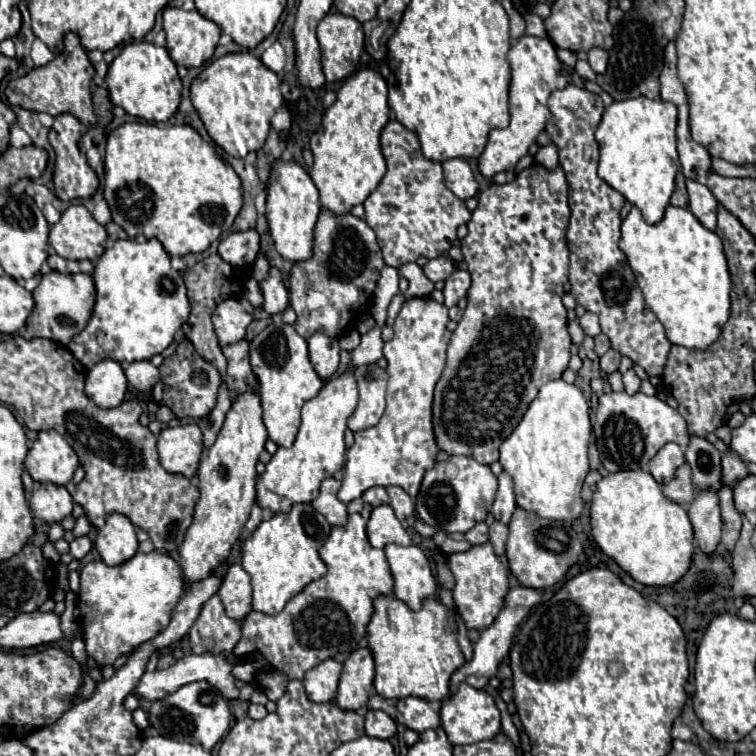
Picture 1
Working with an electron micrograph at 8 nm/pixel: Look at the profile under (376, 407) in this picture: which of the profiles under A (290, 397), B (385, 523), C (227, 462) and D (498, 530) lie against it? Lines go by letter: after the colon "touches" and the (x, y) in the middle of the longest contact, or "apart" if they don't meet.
A: apart
B: apart
C: apart
D: apart

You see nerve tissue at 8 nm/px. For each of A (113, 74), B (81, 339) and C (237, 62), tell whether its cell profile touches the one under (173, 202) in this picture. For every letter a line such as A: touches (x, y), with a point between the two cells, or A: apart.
A: touches (156, 123)
B: touches (160, 244)
C: touches (218, 148)

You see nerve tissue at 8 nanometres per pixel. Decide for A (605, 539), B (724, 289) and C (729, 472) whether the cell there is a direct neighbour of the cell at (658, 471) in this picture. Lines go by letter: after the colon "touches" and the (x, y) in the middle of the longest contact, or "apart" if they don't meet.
A: touches (653, 478)
B: apart
C: apart

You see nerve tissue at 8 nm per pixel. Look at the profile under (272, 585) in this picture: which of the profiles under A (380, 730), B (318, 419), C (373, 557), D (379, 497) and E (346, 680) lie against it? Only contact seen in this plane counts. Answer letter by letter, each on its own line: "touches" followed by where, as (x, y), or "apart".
A: apart
B: touches (292, 507)
C: touches (308, 583)
D: apart
E: apart

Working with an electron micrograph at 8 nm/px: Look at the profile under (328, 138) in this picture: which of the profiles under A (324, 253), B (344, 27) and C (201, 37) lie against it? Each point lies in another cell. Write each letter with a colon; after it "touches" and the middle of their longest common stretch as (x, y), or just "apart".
A: touches (334, 214)
B: touches (349, 76)
C: apart

